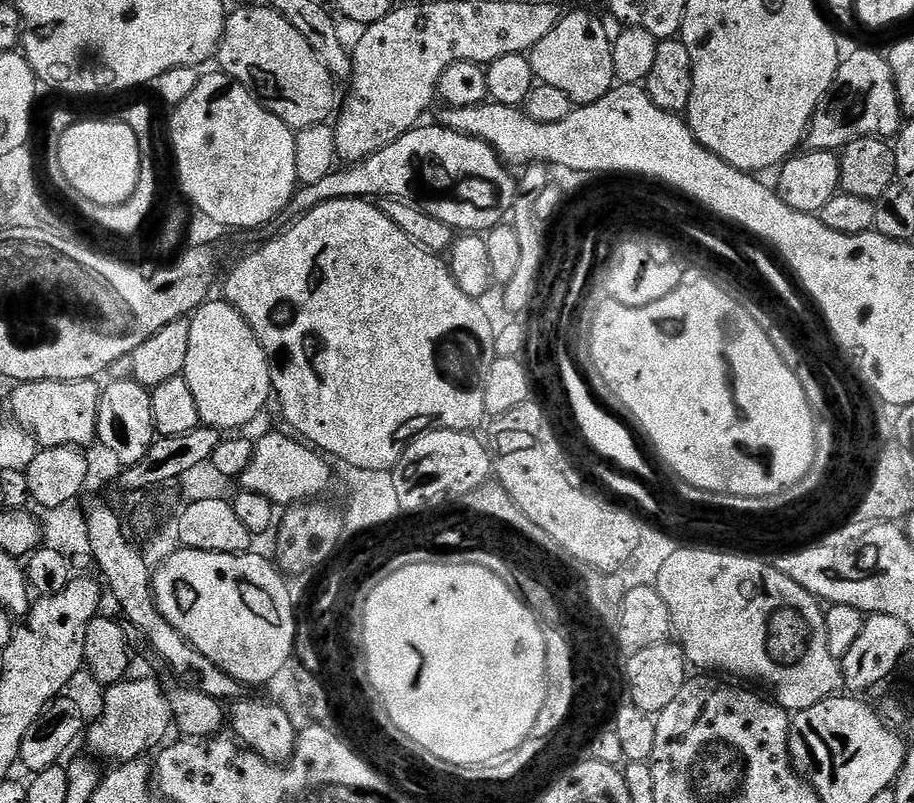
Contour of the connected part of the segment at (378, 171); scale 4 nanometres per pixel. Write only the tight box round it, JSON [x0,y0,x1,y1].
[291,122,517,234]

